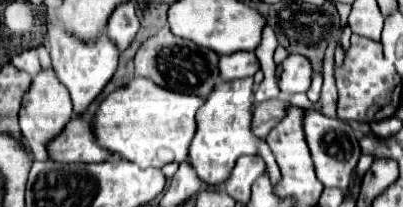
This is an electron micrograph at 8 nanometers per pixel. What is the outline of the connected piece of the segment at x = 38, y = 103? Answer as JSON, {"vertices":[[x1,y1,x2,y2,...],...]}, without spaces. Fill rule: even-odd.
{"vertices":[[52,69,40,71,34,77,30,93,26,95,26,101,22,101,22,109,20,109,20,129,34,153,36,161,48,161,46,145,62,133,62,129,66,127,66,123,70,119,72,119,72,101,68,97,66,89,62,89,62,85,58,85,58,79,54,77]]}

